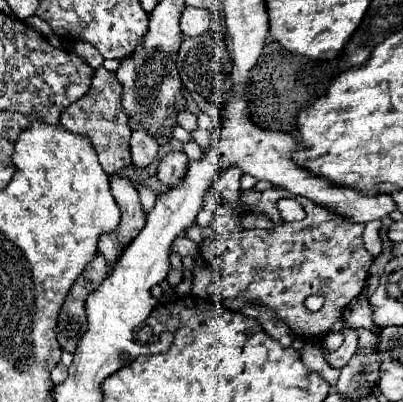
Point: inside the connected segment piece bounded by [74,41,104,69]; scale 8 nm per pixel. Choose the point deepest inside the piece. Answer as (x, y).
(90, 54)

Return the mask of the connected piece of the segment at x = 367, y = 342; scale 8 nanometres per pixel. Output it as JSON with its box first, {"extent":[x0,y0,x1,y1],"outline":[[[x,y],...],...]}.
{"extent":[354,328,377,349],"outline":[[[354,328],[358,334],[359,337],[359,346],[360,347],[364,347],[367,349],[376,349],[376,345],[377,345],[377,336],[365,329],[365,328]]]}

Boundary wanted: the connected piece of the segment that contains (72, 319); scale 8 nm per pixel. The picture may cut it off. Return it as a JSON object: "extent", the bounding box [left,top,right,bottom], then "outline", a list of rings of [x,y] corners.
{"extent":[56,253,108,353],"outline":[[[98,253],[94,261],[84,269],[84,273],[76,279],[70,293],[66,295],[66,301],[62,305],[62,311],[56,323],[56,339],[64,351],[74,353],[80,341],[80,335],[84,335],[84,331],[88,329],[84,303],[86,303],[86,297],[92,291],[96,291],[96,283],[100,283],[100,279],[106,273],[108,273],[106,259],[102,253]]]}

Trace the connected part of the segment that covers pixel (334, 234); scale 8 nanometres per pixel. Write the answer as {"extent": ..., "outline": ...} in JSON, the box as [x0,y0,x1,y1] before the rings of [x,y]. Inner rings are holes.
{"extent":[202,197,374,339],"outline":[[[300,197],[296,199],[306,211],[306,219],[296,221],[296,223],[276,221],[274,231],[244,231],[244,227],[240,227],[240,219],[236,219],[232,211],[228,211],[226,207],[218,207],[210,225],[214,231],[214,239],[202,243],[202,255],[220,273],[218,287],[220,287],[222,299],[246,297],[262,307],[270,307],[278,313],[282,321],[290,325],[296,337],[308,339],[308,337],[326,335],[330,327],[342,317],[344,307],[364,291],[368,269],[374,259],[364,247],[362,223],[352,223],[350,219],[344,219],[324,207],[316,207],[314,203],[308,203],[308,199],[300,199]],[[314,293],[320,293],[326,297],[324,307],[316,313],[304,307],[304,299]]]}

